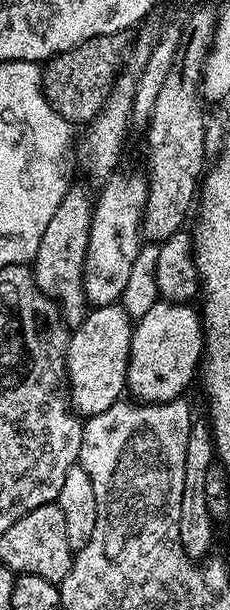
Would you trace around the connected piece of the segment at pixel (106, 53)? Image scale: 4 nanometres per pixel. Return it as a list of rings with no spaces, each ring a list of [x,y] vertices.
[[[122,34],[88,38],[88,42],[80,42],[80,46],[72,46],[72,50],[59,52],[57,56],[51,56],[49,60],[45,61],[42,68],[42,93],[48,98],[52,110],[56,110],[56,114],[60,114],[64,119],[70,121],[71,125],[85,126],[96,118],[96,114],[102,112],[104,102],[109,98],[110,92],[114,88],[114,81],[120,75],[118,67],[122,64],[122,55],[125,52],[127,55],[128,52],[126,38]]]

